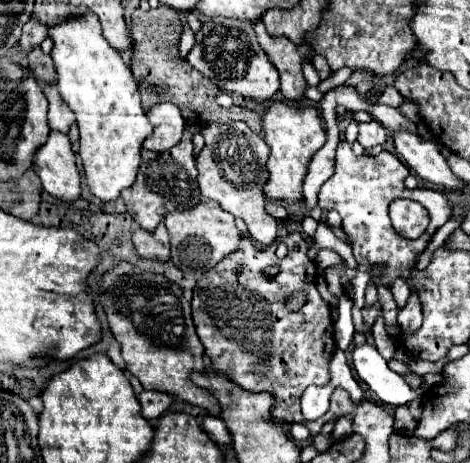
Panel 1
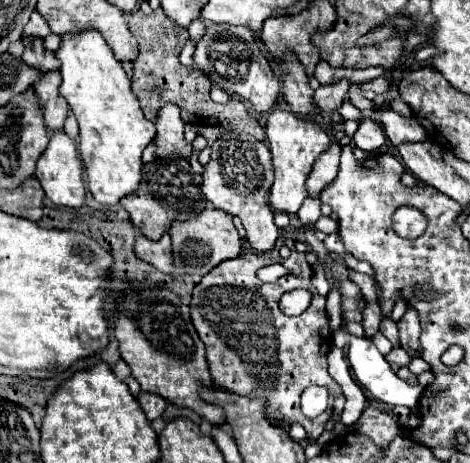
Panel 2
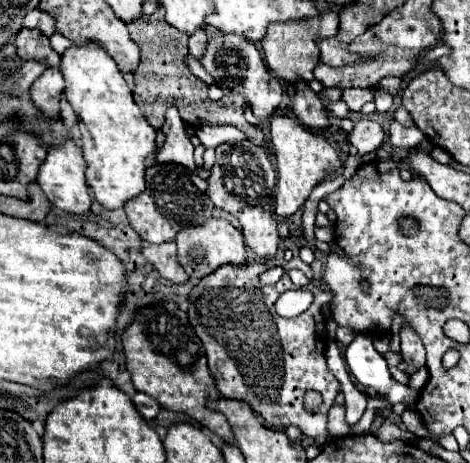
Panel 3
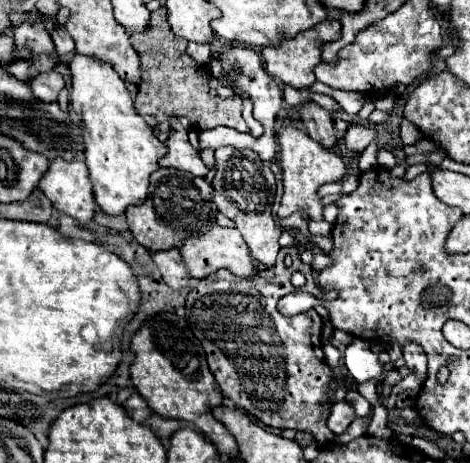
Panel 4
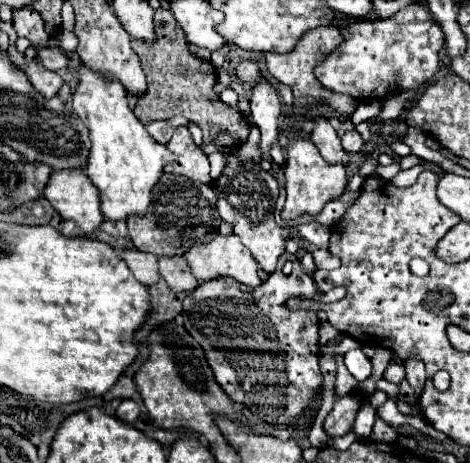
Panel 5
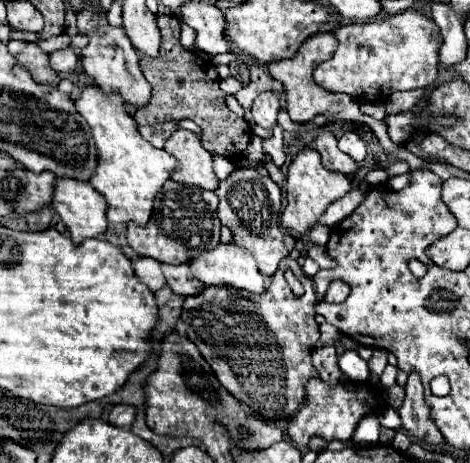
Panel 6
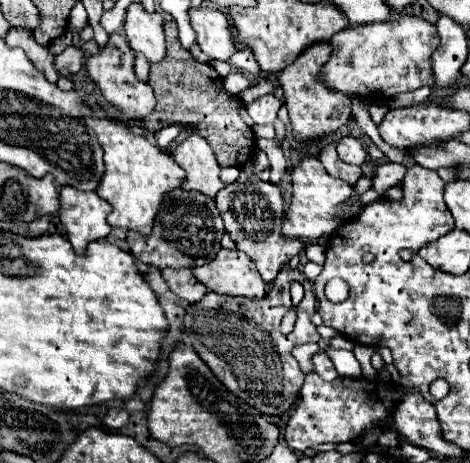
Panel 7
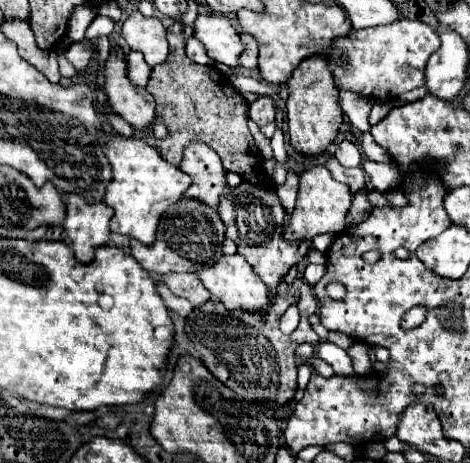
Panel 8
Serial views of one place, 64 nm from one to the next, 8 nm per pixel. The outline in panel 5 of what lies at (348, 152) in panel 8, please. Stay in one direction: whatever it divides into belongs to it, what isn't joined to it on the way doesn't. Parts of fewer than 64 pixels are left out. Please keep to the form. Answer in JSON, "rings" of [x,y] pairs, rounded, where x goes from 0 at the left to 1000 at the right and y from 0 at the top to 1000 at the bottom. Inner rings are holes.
{"rings":[[[745,281],[745,285],[736,285],[728,294],[728,320],[736,328],[766,328],[770,315],[774,315],[774,302],[770,302],[770,294],[757,281]]]}

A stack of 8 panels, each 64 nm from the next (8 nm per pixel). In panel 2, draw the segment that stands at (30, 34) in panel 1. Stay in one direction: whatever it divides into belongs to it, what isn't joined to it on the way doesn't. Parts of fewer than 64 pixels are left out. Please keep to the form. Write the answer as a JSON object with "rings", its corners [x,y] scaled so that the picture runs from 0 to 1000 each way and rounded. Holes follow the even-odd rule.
{"rings":[[[68,26],[60,52],[51,56],[51,73],[77,73],[85,82],[98,82],[106,73],[106,56],[81,26]]]}

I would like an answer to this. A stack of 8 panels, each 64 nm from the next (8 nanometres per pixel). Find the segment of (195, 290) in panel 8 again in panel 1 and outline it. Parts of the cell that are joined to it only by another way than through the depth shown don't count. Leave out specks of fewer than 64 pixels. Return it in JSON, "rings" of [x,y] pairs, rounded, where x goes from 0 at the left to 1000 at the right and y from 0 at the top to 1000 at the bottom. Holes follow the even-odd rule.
{"rings":[[[340,484],[340,492],[332,492],[328,505],[306,501],[302,492],[294,492],[281,505],[281,523],[289,536],[289,549],[315,562],[332,562],[340,570],[353,570],[362,562],[362,523],[357,523],[357,497],[349,484]]]}

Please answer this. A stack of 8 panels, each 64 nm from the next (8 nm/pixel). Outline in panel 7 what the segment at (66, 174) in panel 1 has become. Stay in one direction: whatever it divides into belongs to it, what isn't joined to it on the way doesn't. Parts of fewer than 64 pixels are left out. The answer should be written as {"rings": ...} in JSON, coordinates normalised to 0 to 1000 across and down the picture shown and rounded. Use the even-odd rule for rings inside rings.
{"rings":[[[128,406],[128,479],[140,492],[145,518],[157,531],[162,549],[179,549],[183,531],[200,518],[217,518],[234,505],[234,484],[226,479],[226,467],[238,458],[234,441],[217,432],[204,415],[162,415],[162,406]]]}

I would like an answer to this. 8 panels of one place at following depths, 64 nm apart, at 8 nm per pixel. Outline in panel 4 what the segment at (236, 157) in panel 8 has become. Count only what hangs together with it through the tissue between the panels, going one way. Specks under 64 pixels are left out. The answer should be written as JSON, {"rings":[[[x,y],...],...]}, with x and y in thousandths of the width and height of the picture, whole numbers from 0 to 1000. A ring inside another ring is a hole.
{"rings":[[[340,13],[323,26],[315,69],[277,73],[277,91],[298,121],[302,134],[302,177],[294,186],[294,207],[285,216],[289,242],[315,263],[336,268],[357,251],[396,251],[400,263],[421,281],[451,281],[460,272],[485,272],[506,285],[532,285],[515,255],[515,214],[500,205],[494,212],[472,214],[443,203],[443,168],[438,147],[430,147],[417,130],[409,130],[396,112],[400,91],[374,78],[357,52],[353,17]]]}

